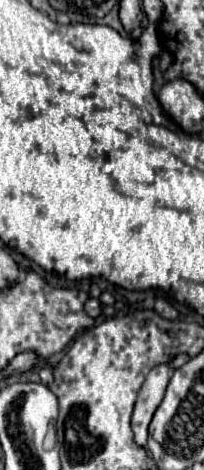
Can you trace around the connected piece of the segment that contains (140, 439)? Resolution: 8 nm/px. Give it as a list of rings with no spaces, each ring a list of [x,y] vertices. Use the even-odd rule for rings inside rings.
[[[161,364],[161,366],[155,366],[149,376],[145,378],[141,390],[139,390],[139,396],[137,396],[137,402],[135,402],[135,410],[133,410],[133,420],[131,420],[131,428],[133,428],[133,436],[135,436],[135,444],[145,448],[147,444],[147,428],[149,428],[149,422],[157,410],[157,406],[161,404],[163,396],[165,396],[165,388],[169,384],[169,378],[171,378],[171,370],[169,366]]]

